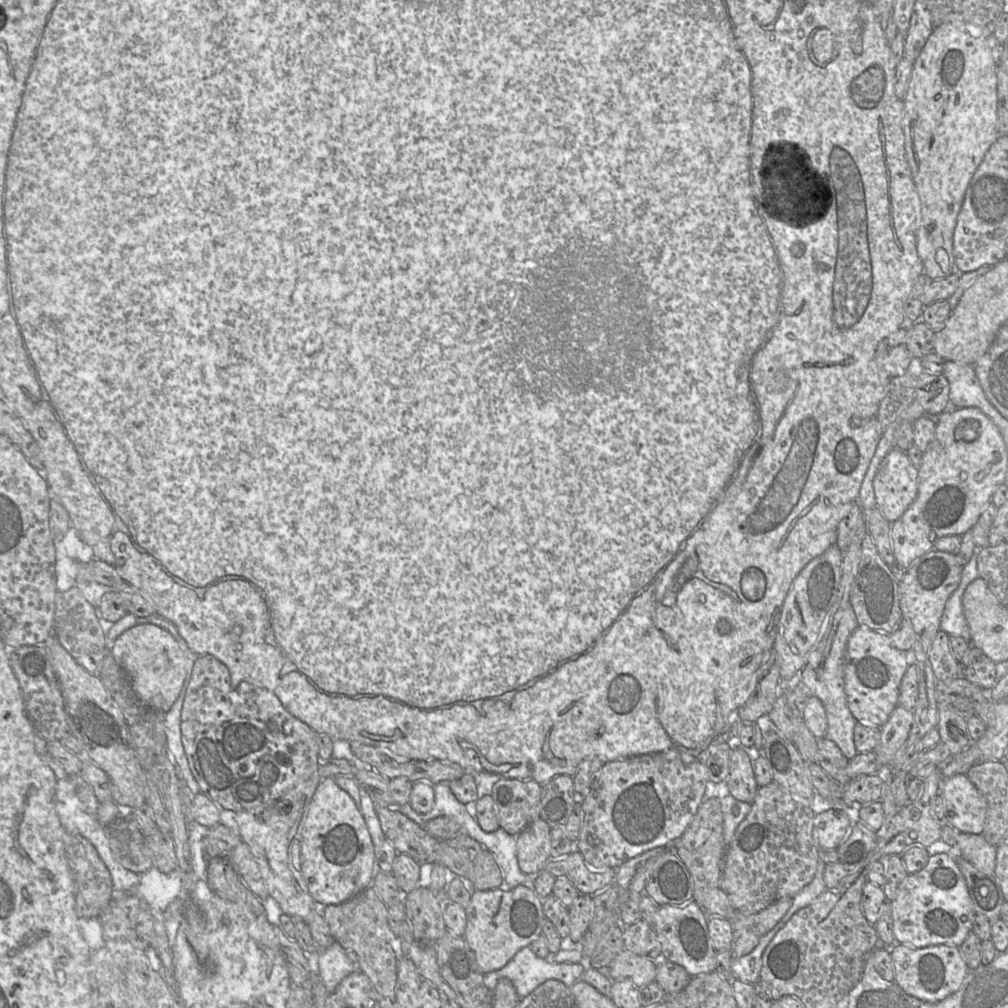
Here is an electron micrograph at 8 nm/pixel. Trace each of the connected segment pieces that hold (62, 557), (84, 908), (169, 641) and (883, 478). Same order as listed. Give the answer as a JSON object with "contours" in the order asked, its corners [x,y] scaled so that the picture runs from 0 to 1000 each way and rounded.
{"contours":[[[[73,523],[63,534],[53,534],[56,556],[56,584],[62,589],[76,580],[79,563],[94,555],[92,545],[85,540]]],[[[64,828],[64,843],[74,876],[75,906],[79,911],[99,911],[112,891],[110,867],[94,840],[79,828]]],[[[152,619],[135,620],[108,638],[107,647],[127,671],[132,686],[142,697],[161,707],[170,703],[184,675],[184,652],[169,628]]],[[[886,443],[866,477],[869,503],[882,519],[892,515],[911,491],[911,465],[899,448]]]]}

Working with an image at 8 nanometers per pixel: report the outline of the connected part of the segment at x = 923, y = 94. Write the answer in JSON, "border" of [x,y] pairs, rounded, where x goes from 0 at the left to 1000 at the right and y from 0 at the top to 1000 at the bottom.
{"border":[[[938,23],[927,27],[913,55],[906,63],[905,74],[897,97],[896,131],[898,135],[899,157],[905,171],[905,177],[914,200],[914,218],[910,228],[910,250],[916,260],[917,269],[923,277],[932,278],[940,275],[949,269],[945,253],[945,232],[949,221],[949,214],[954,205],[958,188],[974,161],[982,145],[992,135],[990,131],[989,114],[989,66],[990,55],[984,38],[976,38],[973,32],[966,27],[958,27],[955,23]]]}

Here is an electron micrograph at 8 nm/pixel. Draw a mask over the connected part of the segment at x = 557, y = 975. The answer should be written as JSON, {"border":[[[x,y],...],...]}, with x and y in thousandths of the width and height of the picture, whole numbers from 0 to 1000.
{"border":[[[522,938],[497,961],[483,964],[479,968],[480,976],[490,983],[497,970],[504,970],[509,975],[516,991],[526,986],[532,979],[543,972],[552,971],[564,980],[575,972],[581,955],[551,955],[534,949]]]}

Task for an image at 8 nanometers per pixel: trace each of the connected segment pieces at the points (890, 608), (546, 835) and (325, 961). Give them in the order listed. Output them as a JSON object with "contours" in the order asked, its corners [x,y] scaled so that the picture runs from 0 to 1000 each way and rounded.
{"contours":[[[[859,528],[854,540],[854,552],[842,591],[842,597],[851,620],[879,629],[888,626],[896,613],[891,581],[892,577],[885,569],[884,563],[876,557],[864,531]]],[[[532,812],[512,829],[513,853],[516,863],[524,868],[532,868],[540,863],[547,851],[547,820]]],[[[335,935],[315,942],[315,967],[326,986],[343,968],[354,962],[355,956],[345,950],[343,942]]]]}

